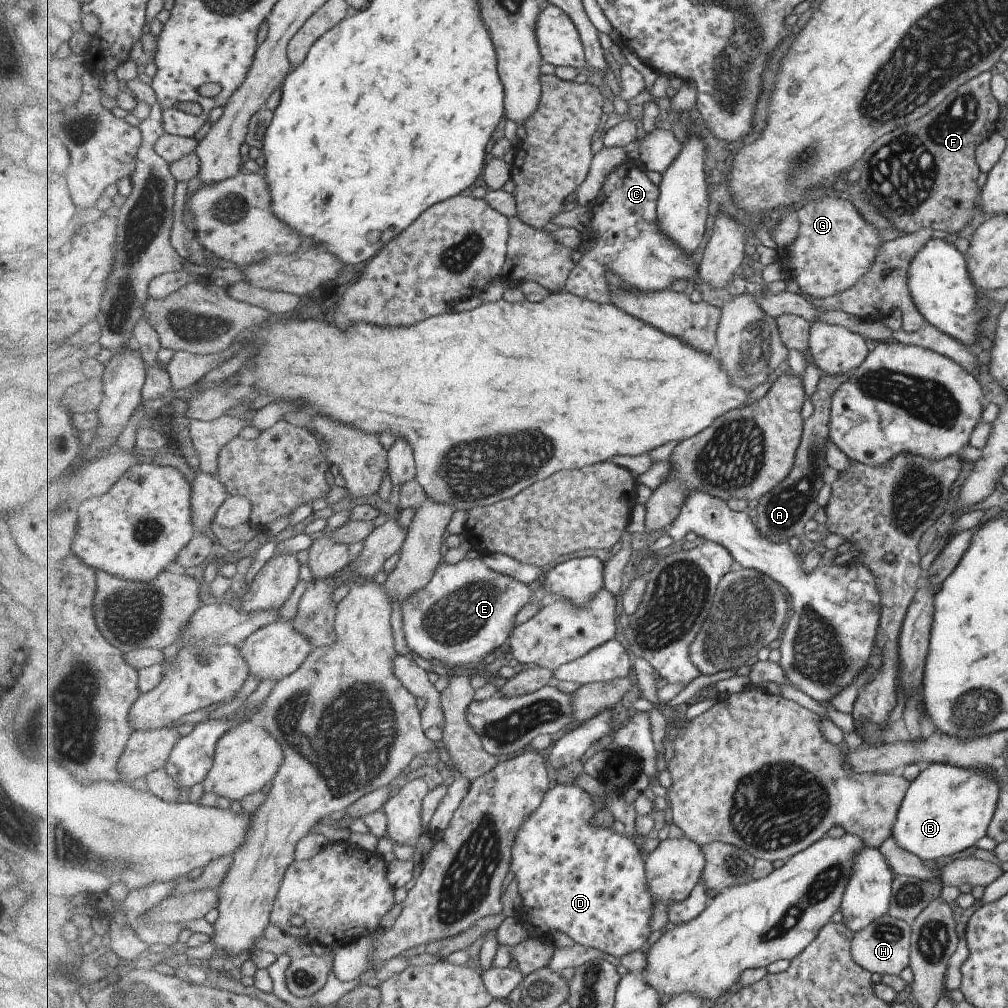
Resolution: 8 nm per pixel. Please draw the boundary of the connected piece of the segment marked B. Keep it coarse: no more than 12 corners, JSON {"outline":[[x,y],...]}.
{"outline":[[928,763],[909,783],[895,843],[940,860],[987,834],[989,768]]}

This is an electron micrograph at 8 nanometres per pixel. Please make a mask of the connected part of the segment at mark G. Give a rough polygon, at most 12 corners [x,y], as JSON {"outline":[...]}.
{"outline":[[848,200],[800,205],[779,258],[817,299],[860,283],[884,246]]}

